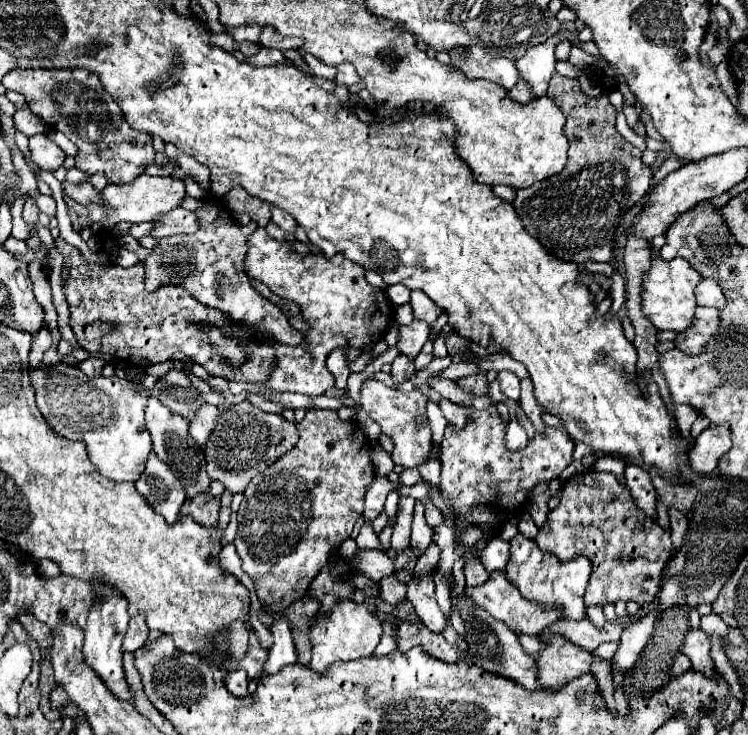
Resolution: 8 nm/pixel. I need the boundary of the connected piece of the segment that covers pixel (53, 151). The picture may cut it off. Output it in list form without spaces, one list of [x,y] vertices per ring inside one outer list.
[[[34,135],[30,137],[30,155],[42,171],[56,171],[62,167],[66,153],[48,137],[48,135]]]

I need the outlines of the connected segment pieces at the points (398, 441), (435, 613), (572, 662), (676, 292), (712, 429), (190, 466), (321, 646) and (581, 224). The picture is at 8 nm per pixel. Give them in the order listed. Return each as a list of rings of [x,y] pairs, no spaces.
[[[368,379],[364,385],[362,385],[362,391],[360,391],[360,403],[364,407],[364,411],[380,425],[382,433],[386,433],[392,443],[394,443],[394,451],[392,451],[392,459],[396,465],[402,465],[402,467],[418,467],[430,453],[432,449],[432,433],[430,433],[430,425],[422,425],[418,427],[416,421],[414,421],[414,415],[422,413],[426,415],[426,403],[428,403],[428,397],[414,389],[410,393],[402,393],[402,391],[396,391],[388,385],[384,385],[382,381],[376,381],[376,379]]]
[[[430,575],[414,577],[408,585],[408,601],[414,605],[414,611],[424,621],[424,625],[436,633],[442,633],[448,625],[448,617],[440,611],[434,597],[434,581]]]
[[[552,635],[548,645],[542,643],[542,649],[536,657],[536,677],[544,689],[556,691],[568,681],[590,673],[590,663],[592,655],[588,651],[580,649],[560,635]]]
[[[652,249],[652,265],[642,277],[642,311],[658,331],[684,331],[692,323],[696,311],[694,287],[700,283],[700,275],[680,257],[664,261],[658,249]]]
[[[728,423],[710,425],[706,427],[694,441],[694,447],[690,449],[690,465],[696,473],[708,475],[716,469],[718,459],[728,453],[732,447],[730,441],[730,429]]]
[[[148,399],[148,407],[146,407],[146,425],[148,425],[148,431],[152,435],[152,445],[154,445],[154,453],[158,455],[160,461],[164,461],[174,473],[176,477],[182,481],[184,489],[186,489],[186,499],[194,499],[196,495],[206,495],[210,491],[210,479],[206,475],[206,469],[204,469],[204,451],[200,445],[196,445],[192,441],[189,433],[189,423],[172,413],[170,409],[162,407],[158,401],[154,399]]]
[[[340,601],[340,605],[334,605],[328,613],[318,611],[310,625],[310,643],[312,643],[310,667],[322,673],[334,661],[352,661],[360,657],[370,657],[380,641],[380,635],[382,635],[382,623],[366,603]]]
[[[558,73],[552,75],[548,97],[554,99],[556,105],[560,105],[562,113],[566,115],[566,137],[570,141],[570,153],[568,153],[568,167],[566,173],[552,175],[528,189],[518,189],[514,207],[520,215],[524,227],[534,237],[540,237],[542,245],[546,245],[548,251],[556,253],[556,257],[572,259],[584,269],[586,261],[604,261],[610,263],[614,259],[612,255],[612,243],[616,237],[616,227],[620,227],[622,215],[628,211],[628,207],[634,207],[650,189],[650,167],[642,165],[640,159],[632,157],[632,145],[616,131],[616,109],[608,101],[608,95],[588,97],[582,89],[578,79],[566,79]]]

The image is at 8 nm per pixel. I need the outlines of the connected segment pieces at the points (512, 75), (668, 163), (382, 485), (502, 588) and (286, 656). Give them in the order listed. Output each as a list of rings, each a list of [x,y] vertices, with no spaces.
[[[466,47],[450,51],[452,65],[470,79],[486,79],[506,89],[512,89],[520,79],[518,69],[506,57],[494,57],[480,47]]]
[[[670,157],[670,159],[666,159],[656,171],[654,171],[654,183],[660,183],[668,173],[672,173],[672,171],[676,171],[678,167],[682,165],[682,161],[680,159],[676,159],[676,157]]]
[[[374,477],[368,493],[366,493],[366,503],[364,503],[364,517],[366,521],[374,521],[382,509],[384,509],[384,501],[388,497],[390,491],[394,491],[398,485],[396,483],[390,483],[388,477]]]
[[[490,573],[490,579],[484,583],[484,585],[478,585],[478,587],[466,587],[466,595],[476,603],[480,605],[482,609],[486,609],[490,615],[498,617],[498,621],[506,623],[510,629],[514,631],[522,631],[522,633],[528,633],[528,635],[538,635],[542,629],[546,629],[548,625],[560,621],[564,615],[562,615],[562,609],[560,607],[544,607],[544,605],[538,605],[534,601],[528,601],[520,595],[520,591],[500,573]]]
[[[282,617],[270,627],[274,635],[274,645],[268,651],[268,661],[264,663],[264,673],[278,673],[282,667],[296,663],[296,649],[292,641],[292,633],[288,621]]]

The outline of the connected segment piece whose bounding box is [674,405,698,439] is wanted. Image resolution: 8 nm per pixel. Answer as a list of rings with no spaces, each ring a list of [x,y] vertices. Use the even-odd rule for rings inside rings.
[[[676,405],[674,415],[676,415],[676,421],[678,421],[678,427],[680,427],[682,435],[692,439],[692,435],[690,435],[690,425],[696,421],[698,413],[696,413],[692,407],[688,407],[688,405],[682,405],[682,407],[680,407],[680,405]]]

